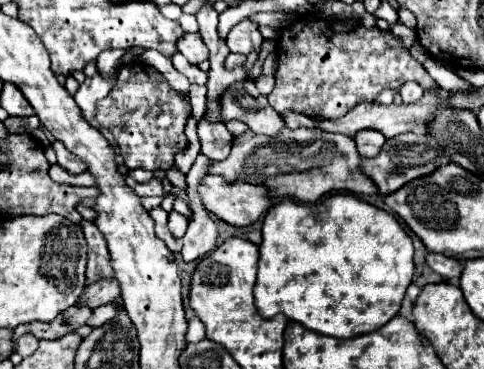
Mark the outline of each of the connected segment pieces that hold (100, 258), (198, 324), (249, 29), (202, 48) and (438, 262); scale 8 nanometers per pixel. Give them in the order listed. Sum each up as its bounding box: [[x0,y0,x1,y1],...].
[[80,220,114,282],[186,318,206,342],[228,20,264,54],[176,34,208,64],[426,254,462,282]]

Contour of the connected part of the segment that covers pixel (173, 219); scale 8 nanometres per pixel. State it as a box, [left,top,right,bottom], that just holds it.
[168,212,188,238]

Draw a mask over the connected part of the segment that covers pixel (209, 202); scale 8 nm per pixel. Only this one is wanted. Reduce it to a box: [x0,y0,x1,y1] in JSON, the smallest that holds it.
[198,176,272,226]

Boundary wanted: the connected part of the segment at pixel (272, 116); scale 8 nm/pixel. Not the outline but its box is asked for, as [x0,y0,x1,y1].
[220,80,284,136]

